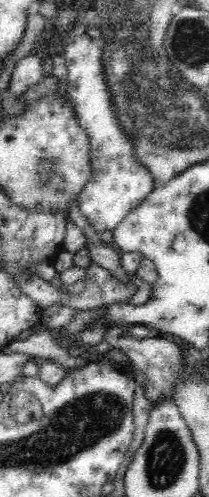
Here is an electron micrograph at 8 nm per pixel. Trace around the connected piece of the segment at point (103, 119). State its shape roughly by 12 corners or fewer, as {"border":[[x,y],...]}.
{"border":[[101,43],[66,46],[88,134],[81,214],[113,232],[154,190],[105,83]]}

